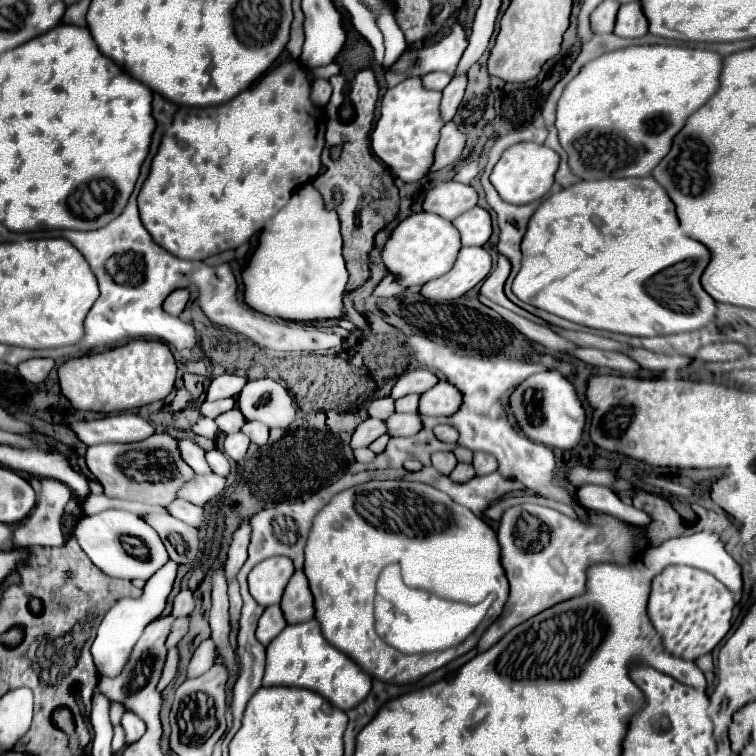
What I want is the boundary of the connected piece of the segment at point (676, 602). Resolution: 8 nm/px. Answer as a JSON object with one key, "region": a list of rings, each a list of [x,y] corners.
{"region":[[[667,566],[653,578],[647,612],[665,650],[673,656],[695,660],[709,654],[729,632],[733,606],[731,592],[709,572],[691,566]]]}

